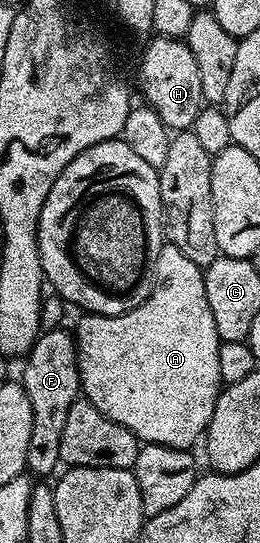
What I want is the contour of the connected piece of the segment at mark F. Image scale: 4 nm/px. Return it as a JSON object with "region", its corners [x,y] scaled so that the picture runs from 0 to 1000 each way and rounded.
{"region":[[[169,606],[104,646],[96,665],[81,709],[112,729],[112,751],[127,751],[127,796],[112,803],[100,864],[123,875],[208,875],[235,858],[235,796],[265,768],[265,751],[281,751],[312,726],[285,621],[262,610],[254,615],[242,608]]]}

